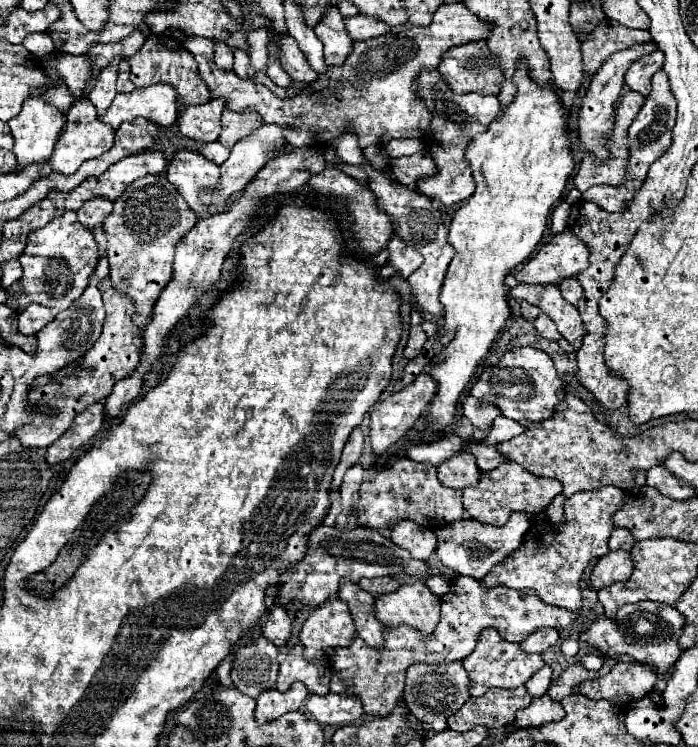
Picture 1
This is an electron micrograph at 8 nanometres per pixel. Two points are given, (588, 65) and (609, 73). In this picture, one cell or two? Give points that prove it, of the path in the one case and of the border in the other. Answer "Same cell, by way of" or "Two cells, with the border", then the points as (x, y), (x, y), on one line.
Two cells, with the border (593, 73), (597, 72), (601, 65), (604, 65), (605, 61), (608, 61), (609, 57), (615, 53), (629, 49), (633, 45), (645, 44), (652, 40)

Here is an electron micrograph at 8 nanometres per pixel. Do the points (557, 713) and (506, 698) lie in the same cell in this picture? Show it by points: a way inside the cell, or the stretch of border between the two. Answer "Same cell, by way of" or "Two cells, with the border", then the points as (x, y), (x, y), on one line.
Two cells, with the border (512, 724), (513, 721), (516, 719), (516, 714), (521, 709), (526, 709), (527, 707), (529, 707), (529, 705), (532, 703), (532, 698)

